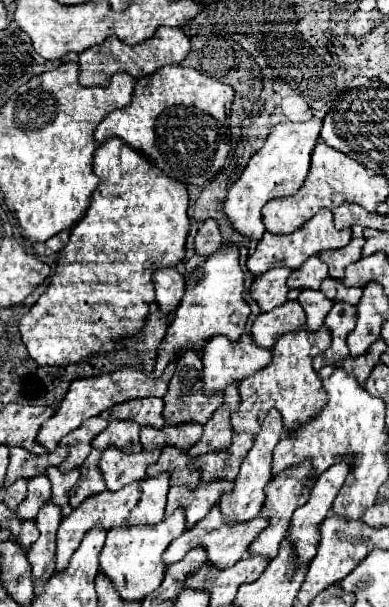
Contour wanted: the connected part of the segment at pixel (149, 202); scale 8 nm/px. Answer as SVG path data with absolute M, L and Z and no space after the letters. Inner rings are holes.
M106 139L96 149L94 173L100 183L90 197L84 217L72 227L70 243L60 251L58 269L50 277L48 289L18 323L22 343L38 365L78 363L94 353L108 353L120 337L138 333L150 303L154 303L152 273L160 267L176 265L184 257L184 243L190 231L186 185L164 177L152 161L138 155L120 139Z

